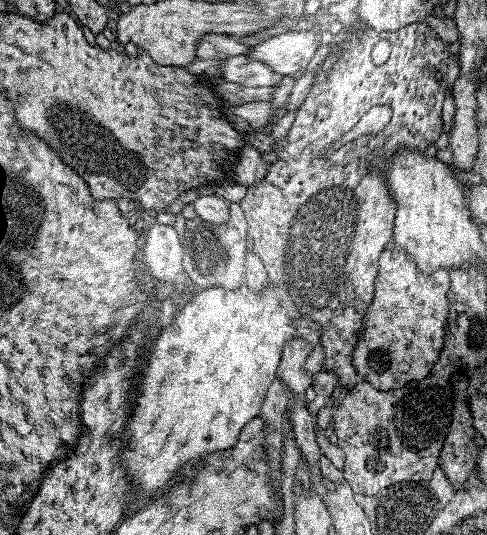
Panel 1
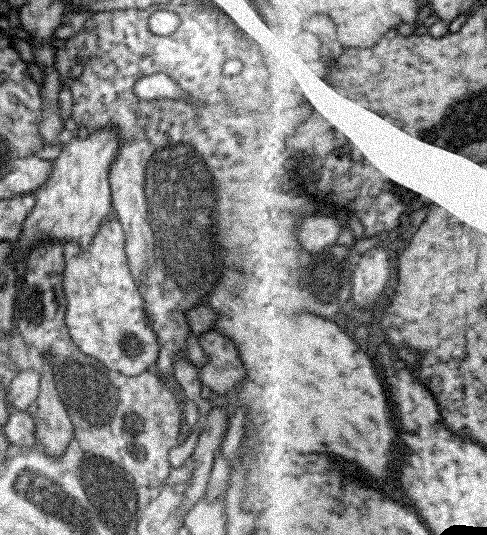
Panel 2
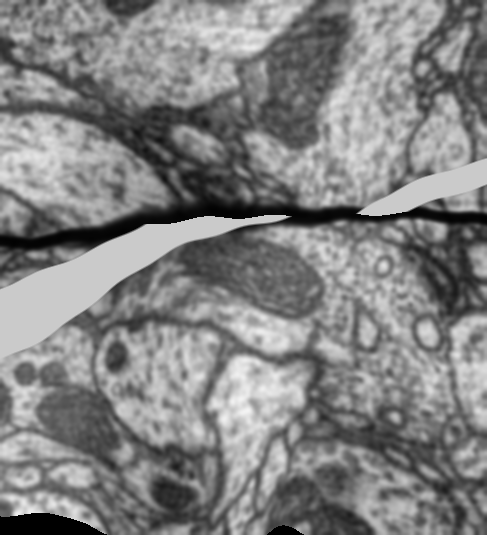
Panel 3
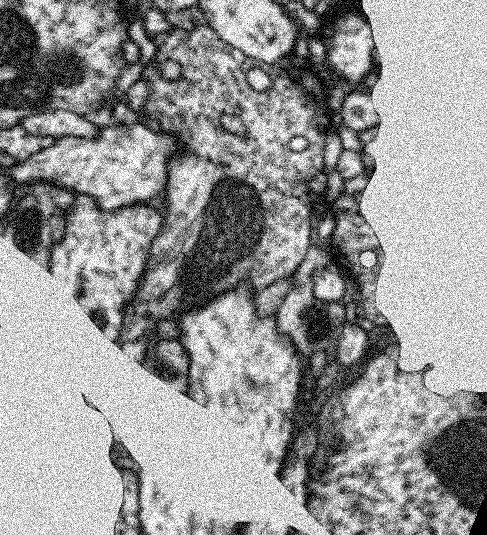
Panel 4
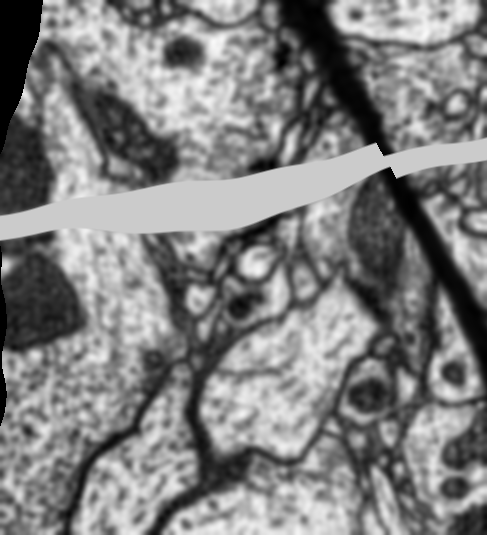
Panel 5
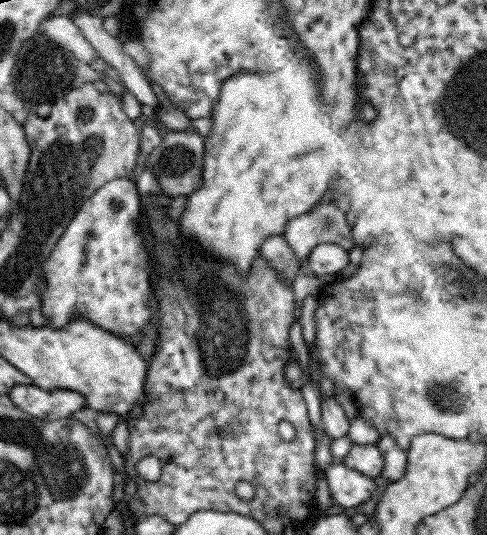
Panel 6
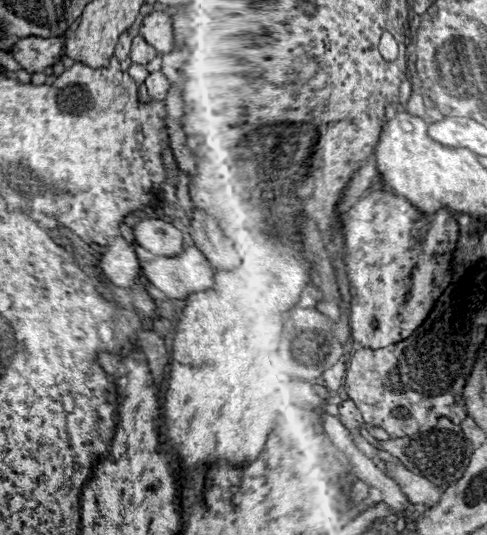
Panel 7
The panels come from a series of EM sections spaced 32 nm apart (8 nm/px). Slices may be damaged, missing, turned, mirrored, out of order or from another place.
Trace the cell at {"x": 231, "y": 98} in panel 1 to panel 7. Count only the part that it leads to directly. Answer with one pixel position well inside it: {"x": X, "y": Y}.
{"x": 139, "y": 73}

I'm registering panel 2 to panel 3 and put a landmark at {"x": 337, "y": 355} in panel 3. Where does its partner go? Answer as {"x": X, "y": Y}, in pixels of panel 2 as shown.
{"x": 123, "y": 116}

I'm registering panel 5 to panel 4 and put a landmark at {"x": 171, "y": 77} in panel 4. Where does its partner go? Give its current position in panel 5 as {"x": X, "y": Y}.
{"x": 450, "y": 109}

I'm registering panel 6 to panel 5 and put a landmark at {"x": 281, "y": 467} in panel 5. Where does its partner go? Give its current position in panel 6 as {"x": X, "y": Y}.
{"x": 237, "y": 64}

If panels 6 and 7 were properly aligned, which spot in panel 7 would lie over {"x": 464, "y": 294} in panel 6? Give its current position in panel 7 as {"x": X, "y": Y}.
{"x": 6, "y": 162}

